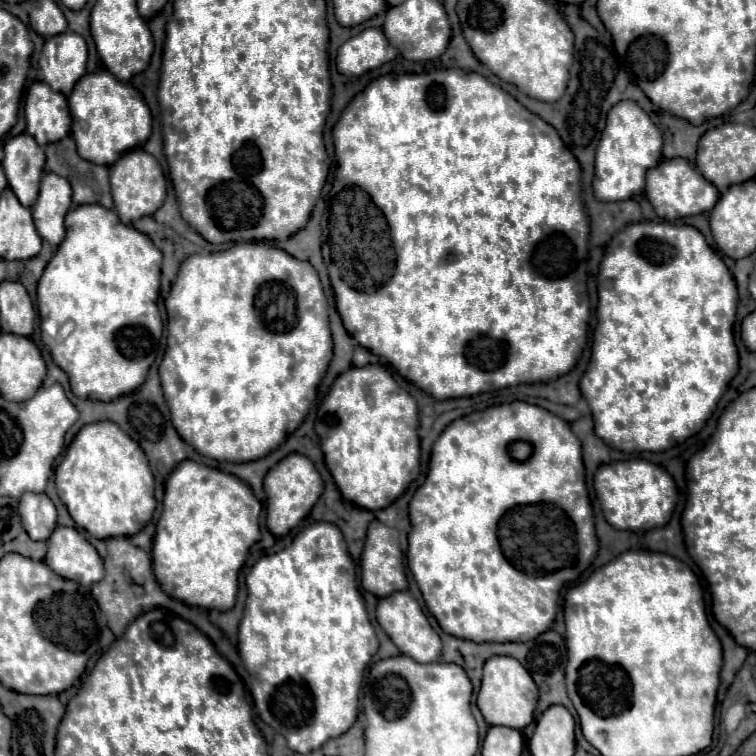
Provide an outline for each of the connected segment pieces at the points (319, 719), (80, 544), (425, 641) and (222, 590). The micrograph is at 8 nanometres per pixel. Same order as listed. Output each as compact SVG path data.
M315 522L303 528L291 546L259 558L247 574L245 584L247 600L239 624L237 649L251 678L254 706L259 718L273 728L275 736L285 736L291 750L309 754L353 726L363 672L379 648L377 634L357 590L355 566L341 530L329 522Z
M57 526L49 536L45 564L55 574L83 586L99 582L105 574L103 560L97 550L75 528L69 526Z
M393 592L387 598L381 598L377 604L377 622L387 632L387 636L393 640L393 644L413 660L419 660L421 664L437 662L441 656L441 638L431 628L427 616L423 614L419 602L409 592Z
M183 460L165 480L163 512L153 538L153 572L161 588L187 604L229 610L237 596L237 576L249 546L259 540L261 504L233 474Z

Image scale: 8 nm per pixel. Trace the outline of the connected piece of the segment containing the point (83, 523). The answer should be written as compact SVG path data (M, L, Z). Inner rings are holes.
M93 422L79 430L79 434L69 444L61 464L55 468L55 488L61 502L67 506L71 518L77 526L85 528L93 538L113 538L113 536L133 536L137 534L155 512L153 496L153 474L141 446L131 440L115 422Z

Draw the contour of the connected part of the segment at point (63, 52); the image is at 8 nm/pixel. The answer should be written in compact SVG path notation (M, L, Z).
M63 32L45 40L39 66L43 70L45 82L55 92L69 96L75 82L85 74L85 64L87 46L79 34Z

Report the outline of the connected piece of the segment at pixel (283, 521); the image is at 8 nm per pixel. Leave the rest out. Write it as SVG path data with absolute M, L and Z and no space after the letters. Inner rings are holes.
M289 454L267 472L263 490L267 494L267 528L275 536L285 536L293 528L297 528L301 520L309 514L309 510L323 492L323 480L307 456Z

